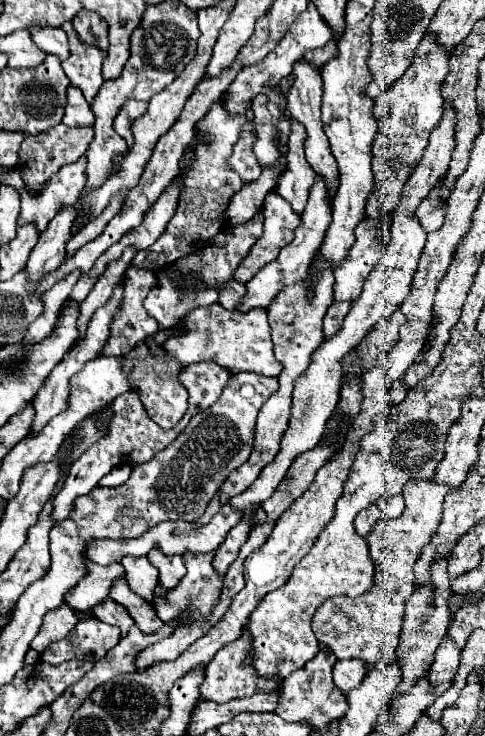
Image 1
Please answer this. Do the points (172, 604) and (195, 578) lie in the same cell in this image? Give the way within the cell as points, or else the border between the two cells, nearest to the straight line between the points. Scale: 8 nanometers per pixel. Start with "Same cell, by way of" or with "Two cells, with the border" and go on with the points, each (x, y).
Same cell, by way of (188, 580)

